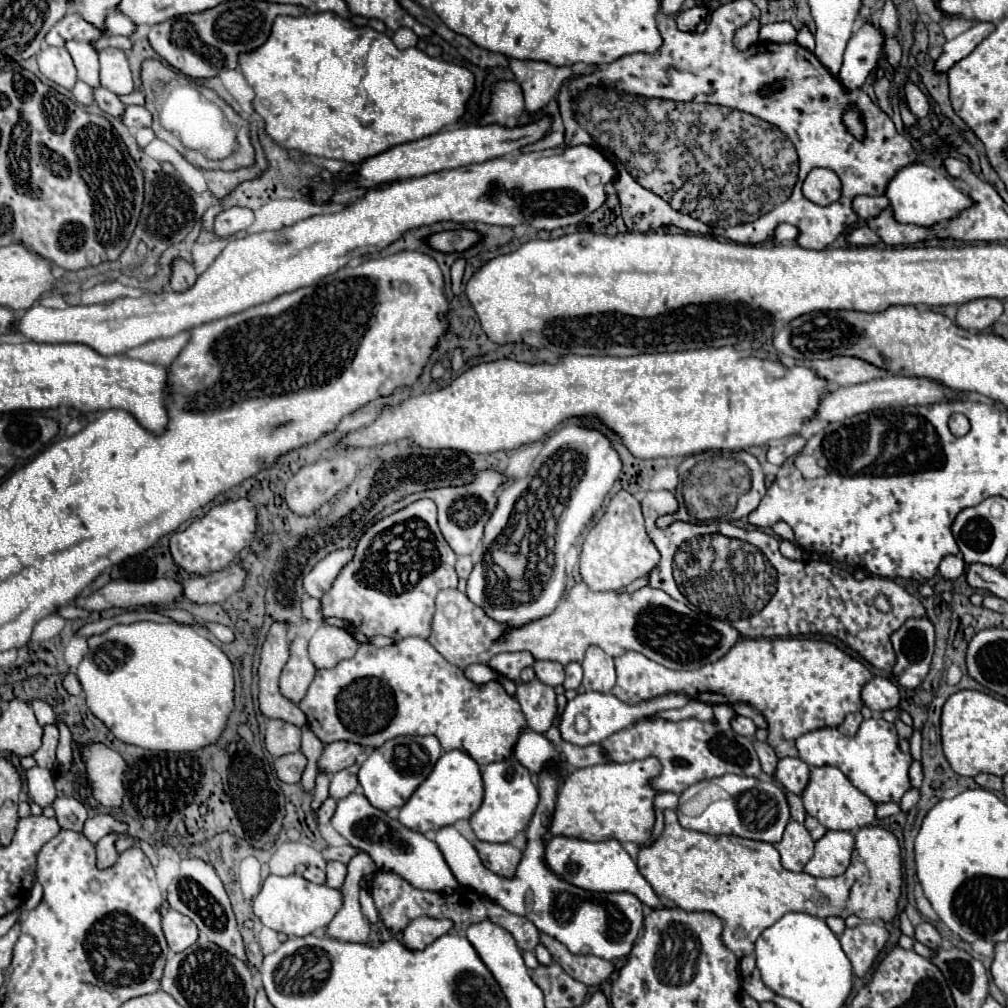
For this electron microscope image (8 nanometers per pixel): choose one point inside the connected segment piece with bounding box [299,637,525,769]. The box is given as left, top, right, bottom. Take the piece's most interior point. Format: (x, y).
(408, 688)

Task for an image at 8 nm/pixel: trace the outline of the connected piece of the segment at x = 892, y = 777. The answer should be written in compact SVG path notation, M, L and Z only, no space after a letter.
M881 717L863 719L857 735L847 737L839 733L833 727L817 729L811 733L805 733L797 739L797 749L801 761L807 765L833 765L849 777L849 781L867 795L875 805L881 803L901 803L901 797L911 789L909 781L909 765L913 763L913 757L909 753L903 753L897 745L897 729L893 723L887 723Z

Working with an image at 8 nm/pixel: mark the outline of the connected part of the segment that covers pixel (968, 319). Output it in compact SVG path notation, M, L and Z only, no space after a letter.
M973 299L959 305L955 323L969 331L983 331L991 327L1003 315L1003 303L999 299Z

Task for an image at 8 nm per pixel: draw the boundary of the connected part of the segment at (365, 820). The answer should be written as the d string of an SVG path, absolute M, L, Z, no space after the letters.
M351 793L345 799L337 801L337 811L331 819L331 825L355 847L367 853L375 865L383 871L393 871L405 879L415 889L435 891L441 895L451 895L457 889L457 881L435 841L427 839L419 831L411 831L401 825L397 819L387 817L385 811L373 807L363 793Z

